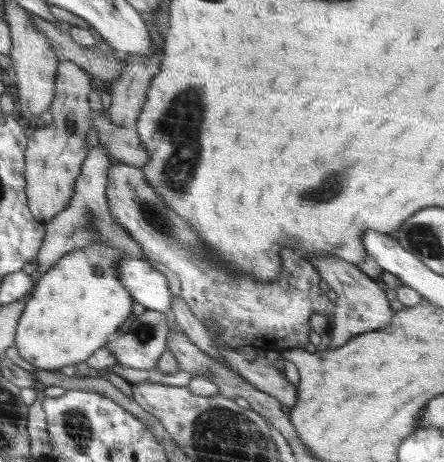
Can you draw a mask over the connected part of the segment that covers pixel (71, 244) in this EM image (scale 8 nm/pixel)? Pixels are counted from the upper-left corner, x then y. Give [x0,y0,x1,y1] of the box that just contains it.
[32,143,153,287]

